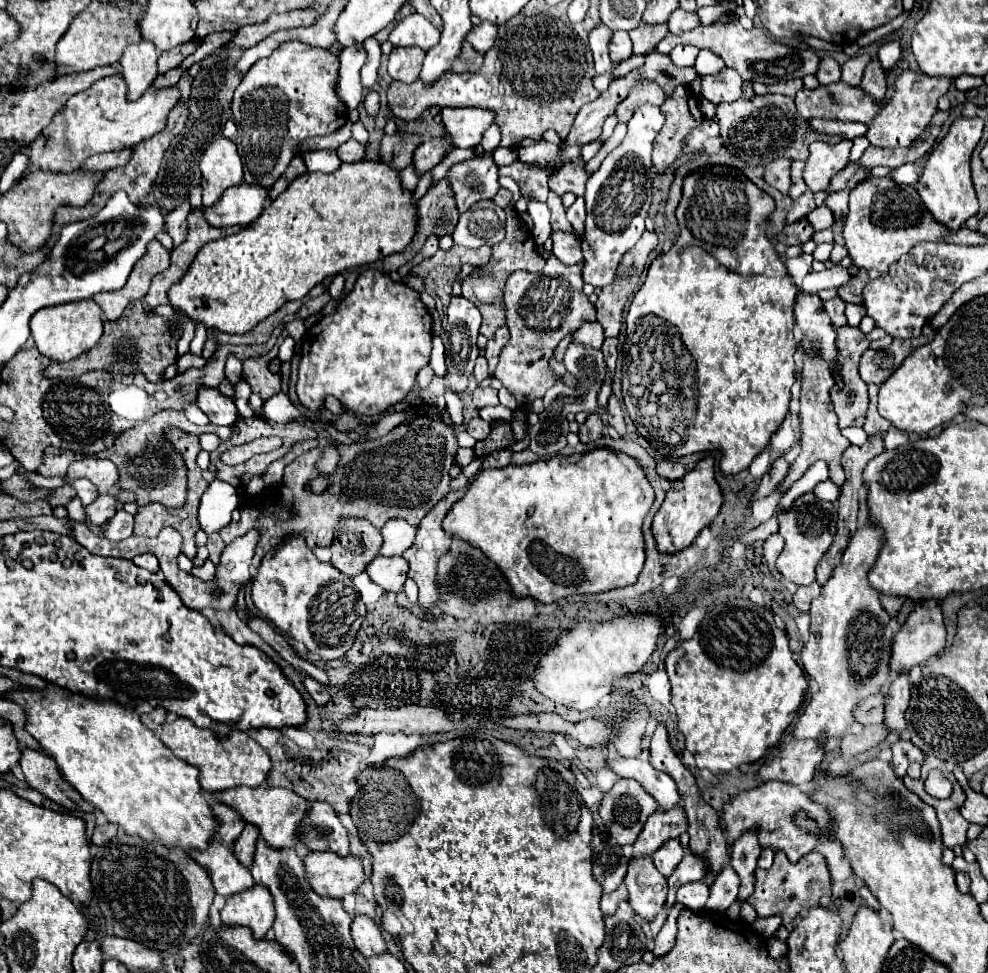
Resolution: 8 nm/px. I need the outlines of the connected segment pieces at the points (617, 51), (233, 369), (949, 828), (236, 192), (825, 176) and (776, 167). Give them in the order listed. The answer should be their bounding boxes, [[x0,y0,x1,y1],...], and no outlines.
[[609,31,633,63],[225,355,242,385],[903,757,969,847],[205,183,269,227],[803,139,853,193],[765,159,791,195]]

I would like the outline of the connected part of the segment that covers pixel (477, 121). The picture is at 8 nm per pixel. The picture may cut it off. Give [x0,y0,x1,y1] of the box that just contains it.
[441,107,493,147]

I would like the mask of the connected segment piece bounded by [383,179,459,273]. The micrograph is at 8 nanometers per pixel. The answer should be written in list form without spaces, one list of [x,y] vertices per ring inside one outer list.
[[[443,179],[437,187],[429,189],[427,195],[417,203],[417,233],[413,237],[413,241],[407,245],[405,251],[389,255],[383,259],[383,269],[385,273],[397,271],[401,265],[405,265],[407,261],[411,261],[423,247],[427,235],[435,233],[437,237],[449,235],[453,233],[459,213],[455,207],[455,201],[451,197],[451,191],[447,187],[447,179]]]

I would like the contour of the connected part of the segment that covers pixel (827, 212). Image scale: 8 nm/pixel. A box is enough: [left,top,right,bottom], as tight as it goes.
[807,205,835,231]

